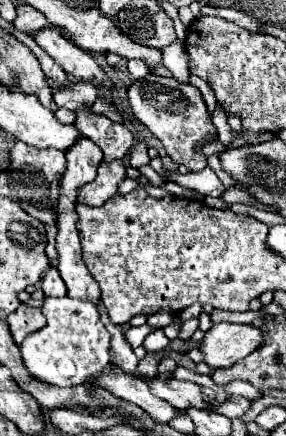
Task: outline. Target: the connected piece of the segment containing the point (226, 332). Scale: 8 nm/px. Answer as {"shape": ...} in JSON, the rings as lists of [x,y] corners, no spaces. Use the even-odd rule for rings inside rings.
{"shape":[[[222,322],[212,326],[204,334],[200,350],[204,352],[204,362],[208,366],[228,368],[248,356],[252,350],[256,350],[256,346],[260,346],[262,336],[262,326]]]}

